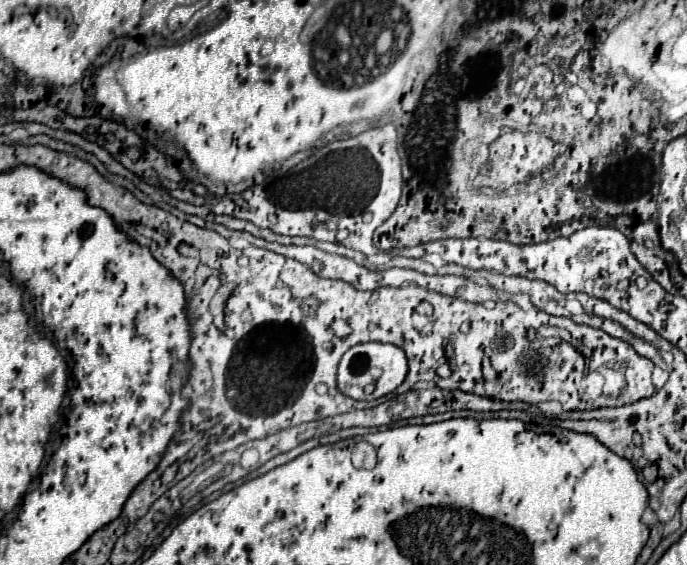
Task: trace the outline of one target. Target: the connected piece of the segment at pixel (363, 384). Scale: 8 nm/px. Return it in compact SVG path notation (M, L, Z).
M366 342L352 346L338 364L338 390L354 400L376 400L392 390L396 390L408 372L406 354L402 348L394 344L382 344L382 342Z

